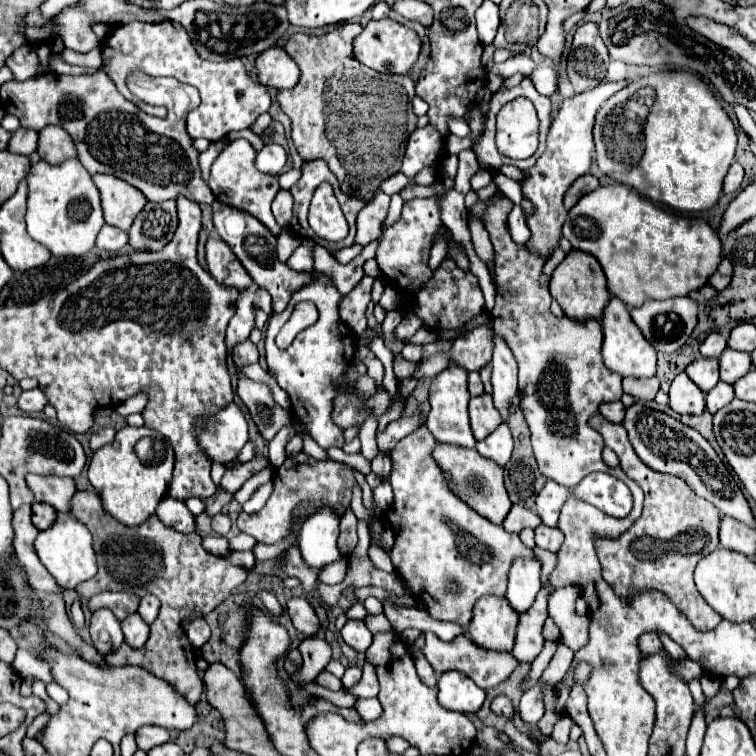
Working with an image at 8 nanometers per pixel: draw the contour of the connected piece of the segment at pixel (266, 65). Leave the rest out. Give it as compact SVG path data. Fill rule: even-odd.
M278 45L258 55L256 69L258 69L258 81L274 89L292 89L300 77L298 65L292 63L290 55Z

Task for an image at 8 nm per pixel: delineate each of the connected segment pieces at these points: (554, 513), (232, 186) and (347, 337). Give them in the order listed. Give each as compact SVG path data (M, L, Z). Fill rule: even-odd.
M546 481L546 485L542 487L542 491L536 497L536 513L540 515L544 525L548 525L548 527L556 527L558 525L560 507L570 497L568 493L570 491L564 489L562 485L556 485L554 481Z
M236 139L232 143L226 145L226 149L218 155L218 159L212 163L210 169L210 179L208 185L212 189L212 193L216 195L216 199L224 205L236 207L240 211L246 211L250 215L254 215L260 223L264 223L274 235L280 235L280 227L274 221L274 215L270 211L270 205L276 197L276 193L280 191L278 185L278 175L264 175L262 171L256 169L254 165L256 159L256 149L246 141L246 139Z
M312 271L312 283L308 283L304 289L300 289L300 291L296 291L292 295L292 299L290 299L288 307L284 309L284 313L270 317L270 321L266 325L266 339L264 339L268 367L276 371L278 385L290 397L292 417L298 423L304 423L308 427L310 437L322 449L342 447L344 445L342 429L332 421L332 411L334 411L334 399L340 395L340 391L350 391L352 385L354 385L352 381L350 383L340 381L346 375L346 371L350 367L350 361L352 361L352 357L354 357L354 353L358 349L356 333L348 331L348 327L344 327L344 321L340 319L340 313L338 313L340 299L342 299L342 293L336 289L332 277L328 277L328 275L320 273L320 271ZM300 301L316 303L316 307L320 311L320 319L312 327L300 331L286 351L280 351L276 347L276 343L274 343L276 333L290 319L294 305L300 303Z

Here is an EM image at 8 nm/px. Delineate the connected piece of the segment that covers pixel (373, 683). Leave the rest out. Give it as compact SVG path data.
M367 661L363 665L361 680L351 688L344 688L345 691L362 698L377 697L380 687L375 673L375 668Z

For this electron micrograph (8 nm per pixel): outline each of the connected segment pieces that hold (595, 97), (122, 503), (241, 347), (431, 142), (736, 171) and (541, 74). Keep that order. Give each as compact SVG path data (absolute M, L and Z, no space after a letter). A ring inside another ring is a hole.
M614 81L614 83L600 83L598 87L584 91L572 99L564 99L562 107L554 115L554 121L550 125L548 133L548 147L538 157L536 165L528 171L524 171L526 181L522 183L522 193L536 205L536 213L528 217L528 227L532 229L532 239L526 243L530 249L550 255L552 249L558 245L558 239L562 235L562 225L566 221L566 209L562 205L562 197L566 189L584 173L590 171L592 153L594 153L594 141L592 141L592 127L594 117L600 105L612 97L616 91L620 91L626 85L626 81Z
M124 427L116 433L116 439L98 451L94 451L92 461L88 465L88 479L98 491L104 509L124 525L140 525L144 523L158 507L160 499L166 495L168 483L172 479L174 467L174 451L168 439L164 439L158 431L148 427ZM140 439L150 439L152 449L142 461L136 455L136 443Z
M246 339L244 343L238 343L238 345L234 347L232 359L234 359L236 367L246 365L246 363L256 363L256 361L258 361L258 349L256 349L256 345L254 345L250 339Z
M432 125L412 131L412 135L408 137L408 147L400 171L406 177L414 177L420 169L430 167L436 161L436 157L440 155L440 147L442 147L442 137L436 133Z
M732 163L726 179L724 179L724 193L734 193L736 189L740 189L744 179L744 169L740 163Z
M538 65L532 73L530 73L530 79L532 79L532 85L536 87L536 91L540 95L554 95L556 93L556 87L558 87L558 77L556 77L556 71L552 65Z

